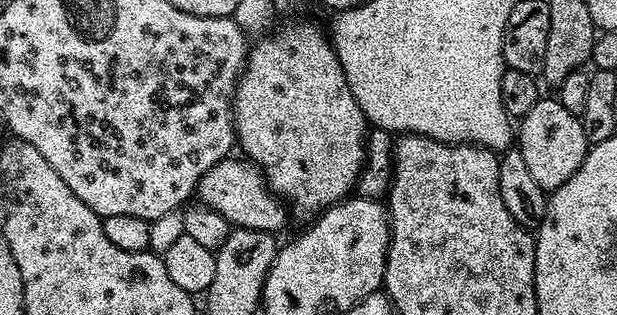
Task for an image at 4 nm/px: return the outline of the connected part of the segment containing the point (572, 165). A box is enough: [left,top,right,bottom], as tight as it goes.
[518,97,590,193]

